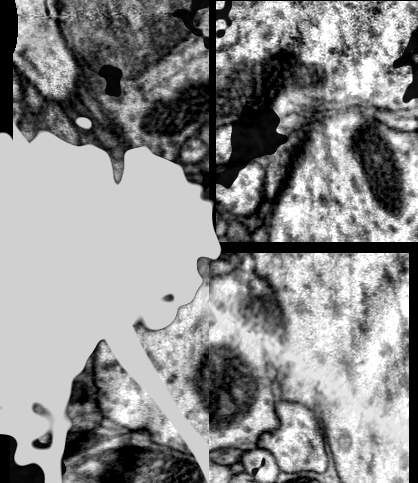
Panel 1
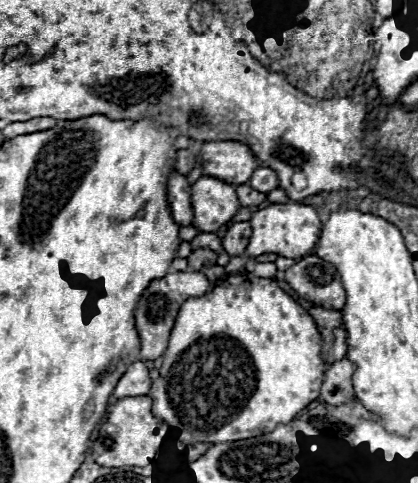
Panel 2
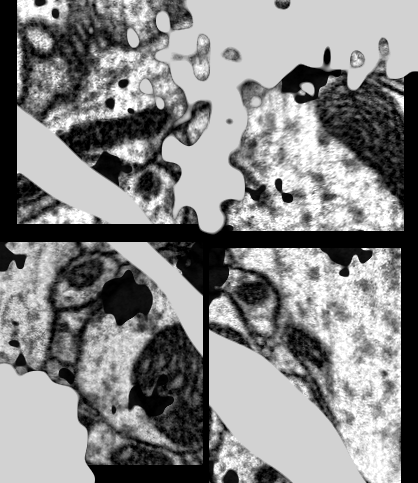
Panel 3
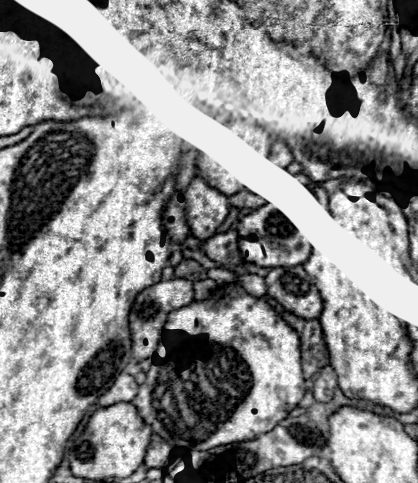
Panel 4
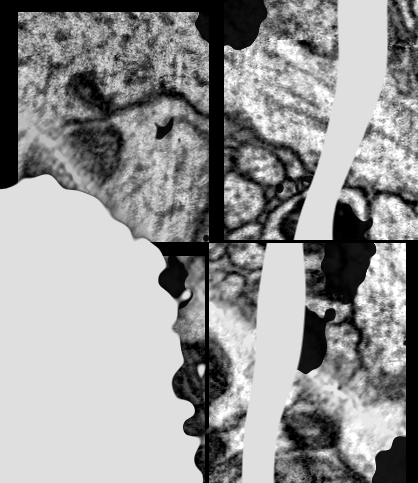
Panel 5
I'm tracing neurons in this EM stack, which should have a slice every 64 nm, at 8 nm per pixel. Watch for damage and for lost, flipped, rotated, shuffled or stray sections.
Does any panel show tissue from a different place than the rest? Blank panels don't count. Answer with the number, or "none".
none

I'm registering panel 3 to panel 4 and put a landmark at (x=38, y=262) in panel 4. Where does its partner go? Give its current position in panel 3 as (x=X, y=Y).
(x=383, y=211)

